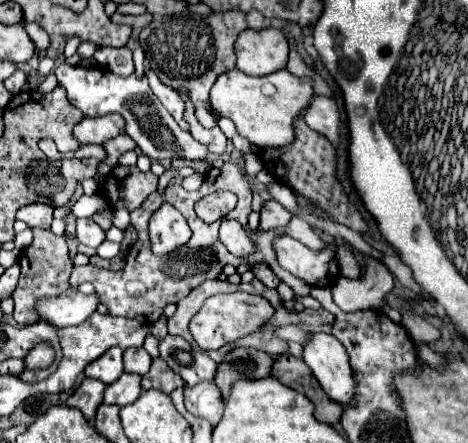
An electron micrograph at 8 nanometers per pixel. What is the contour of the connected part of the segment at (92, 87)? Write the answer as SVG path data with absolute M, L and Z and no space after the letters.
M62 63L54 69L54 75L58 77L58 83L68 91L68 101L78 107L84 115L96 117L96 115L108 115L108 113L120 113L126 121L126 133L136 141L136 145L142 149L144 155L148 155L152 161L164 161L164 159L204 159L206 147L192 139L192 135L178 127L178 123L168 115L164 105L152 95L146 77L138 79L136 75L120 77L114 75L108 69L96 67L72 67L68 63Z

